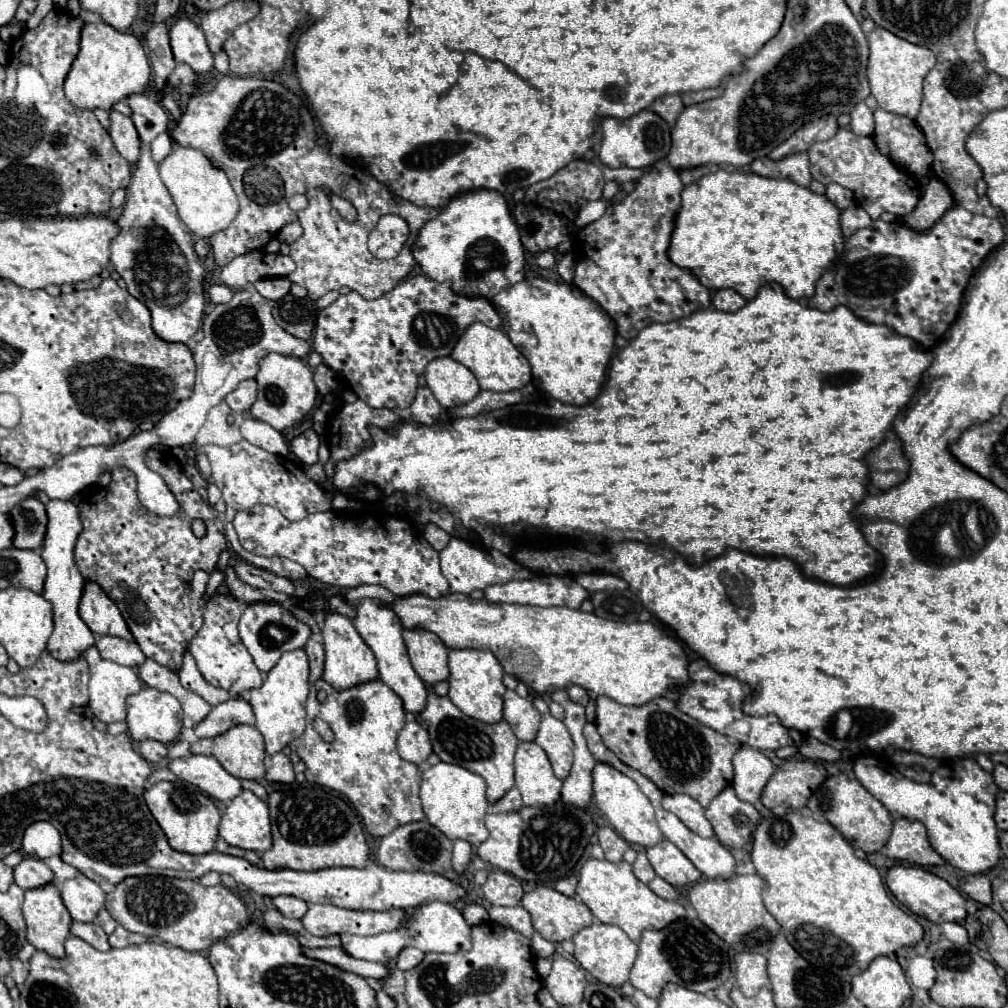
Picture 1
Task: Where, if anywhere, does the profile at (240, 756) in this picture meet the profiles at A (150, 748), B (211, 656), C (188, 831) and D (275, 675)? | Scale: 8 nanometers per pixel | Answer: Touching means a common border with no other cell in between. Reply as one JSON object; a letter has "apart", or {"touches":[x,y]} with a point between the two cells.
{"A":"apart","B":"apart","C":"apart","D":{"touches":[263,739]}}

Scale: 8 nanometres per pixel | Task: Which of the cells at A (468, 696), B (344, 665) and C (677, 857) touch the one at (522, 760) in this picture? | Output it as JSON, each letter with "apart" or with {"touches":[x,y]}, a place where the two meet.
{"A":"apart","B":"apart","C":"apart"}

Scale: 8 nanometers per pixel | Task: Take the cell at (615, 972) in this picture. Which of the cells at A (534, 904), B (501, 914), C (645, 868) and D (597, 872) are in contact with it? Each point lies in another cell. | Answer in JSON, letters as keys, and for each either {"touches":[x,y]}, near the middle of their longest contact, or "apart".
{"A":{"touches":[580,929]},"B":"apart","C":"apart","D":{"touches":[622,930]}}

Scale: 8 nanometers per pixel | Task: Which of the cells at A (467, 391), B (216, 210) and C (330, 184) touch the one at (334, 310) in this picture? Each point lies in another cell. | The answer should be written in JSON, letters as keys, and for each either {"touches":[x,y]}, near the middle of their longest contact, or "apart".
{"A":{"touches":[434,358]},"B":"apart","C":{"touches":[381,294]}}

